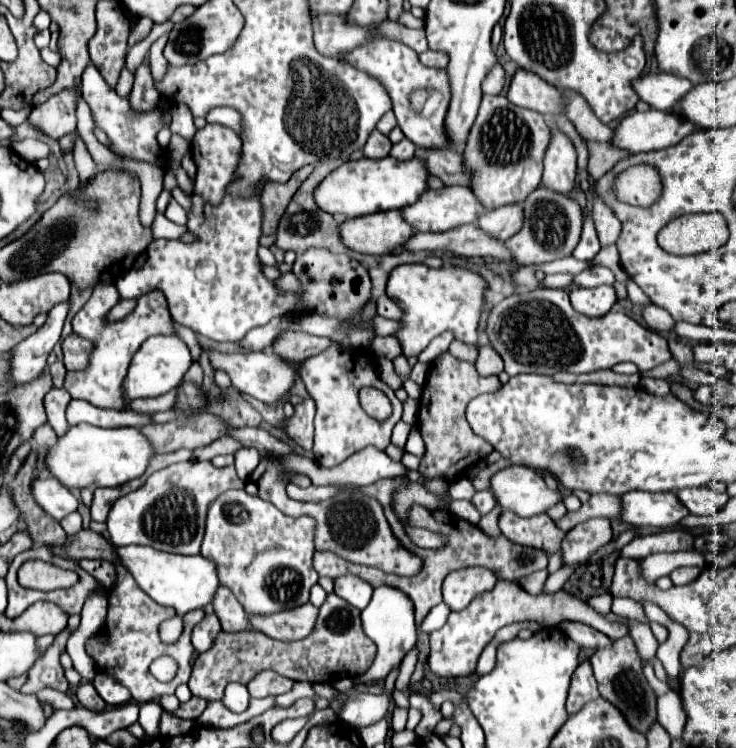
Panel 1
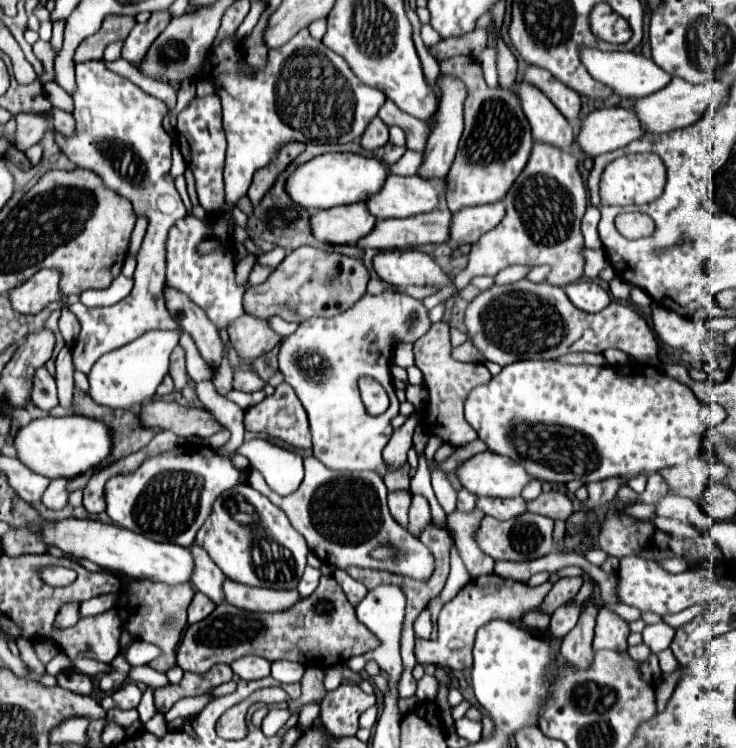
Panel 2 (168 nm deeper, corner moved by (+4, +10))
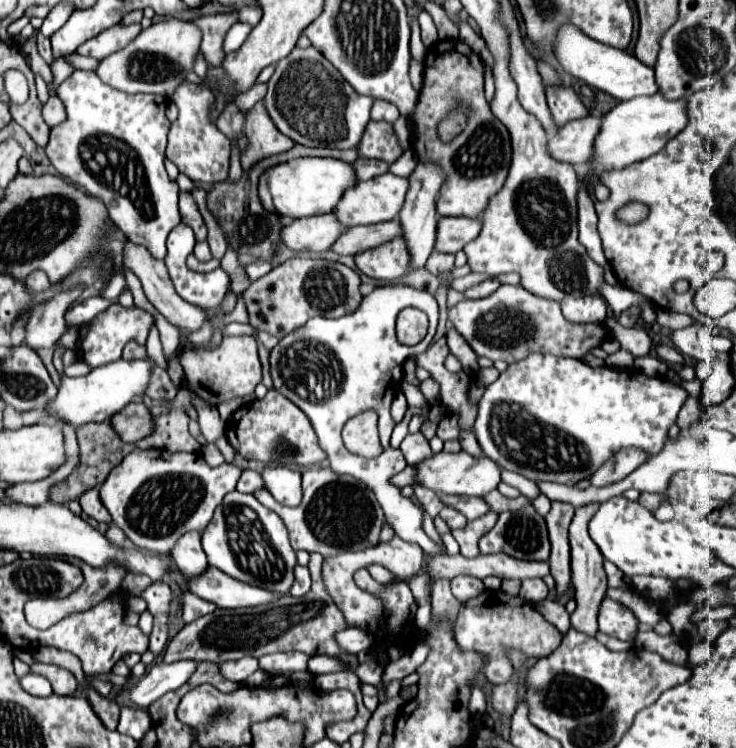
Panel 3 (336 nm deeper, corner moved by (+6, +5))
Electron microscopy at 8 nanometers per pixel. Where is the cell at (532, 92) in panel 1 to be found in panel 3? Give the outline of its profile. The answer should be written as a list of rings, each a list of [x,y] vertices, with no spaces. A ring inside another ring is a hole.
[[[547,85],[547,105],[551,109],[551,115],[559,127],[573,119],[587,117],[589,111],[583,105],[581,97],[575,93],[573,87],[563,87],[563,85]]]

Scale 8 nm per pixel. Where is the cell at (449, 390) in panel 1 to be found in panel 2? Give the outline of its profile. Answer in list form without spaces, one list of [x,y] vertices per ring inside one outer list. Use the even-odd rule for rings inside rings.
[[[445,322],[433,324],[431,330],[413,344],[413,352],[415,352],[415,366],[423,372],[423,380],[429,390],[429,402],[423,418],[425,428],[451,446],[463,446],[475,440],[477,432],[465,420],[463,404],[473,388],[487,384],[491,380],[491,374],[485,368],[485,364],[465,364],[451,358],[449,326]]]

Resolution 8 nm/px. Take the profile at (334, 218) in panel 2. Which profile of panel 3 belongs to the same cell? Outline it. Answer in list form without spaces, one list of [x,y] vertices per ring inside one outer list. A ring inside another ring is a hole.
[[[335,213],[295,219],[281,231],[285,245],[293,251],[329,251],[329,247],[347,231]]]

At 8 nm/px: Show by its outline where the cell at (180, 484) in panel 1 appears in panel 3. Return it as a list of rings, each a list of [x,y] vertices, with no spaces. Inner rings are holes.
[[[135,449],[131,451],[105,479],[101,487],[101,501],[107,507],[113,523],[141,549],[155,553],[171,553],[177,539],[189,531],[203,531],[213,517],[213,511],[223,497],[235,489],[241,469],[235,465],[211,467],[201,453],[169,453],[165,449]]]

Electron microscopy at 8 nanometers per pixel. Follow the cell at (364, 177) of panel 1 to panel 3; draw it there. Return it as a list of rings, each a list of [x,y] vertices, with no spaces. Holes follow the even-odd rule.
[[[303,157],[281,163],[269,169],[261,177],[261,203],[269,211],[277,211],[279,215],[287,217],[311,217],[321,213],[331,213],[341,201],[341,195],[357,185],[357,175],[353,167],[341,159],[327,159],[327,157]]]

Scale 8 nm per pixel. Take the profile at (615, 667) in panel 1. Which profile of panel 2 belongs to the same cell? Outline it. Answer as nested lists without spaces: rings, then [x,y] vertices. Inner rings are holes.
[[[601,608],[596,617],[595,640],[593,648],[607,650],[627,650],[627,636],[630,634],[629,625],[618,615],[606,608]]]

